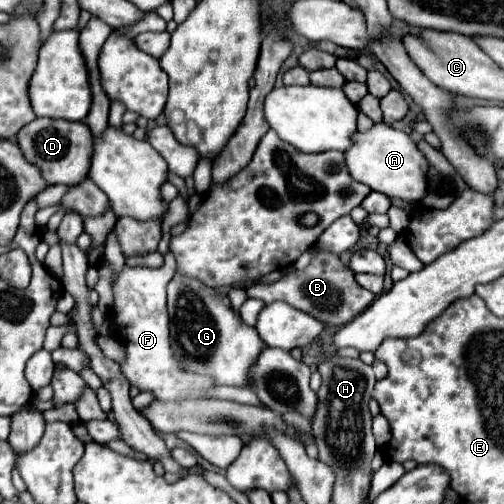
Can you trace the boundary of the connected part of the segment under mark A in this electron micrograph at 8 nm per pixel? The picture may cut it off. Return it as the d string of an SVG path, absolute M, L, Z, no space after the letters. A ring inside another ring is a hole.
M386 123L372 125L372 129L352 135L352 145L344 151L344 163L354 181L368 185L372 191L380 191L388 197L404 201L420 201L426 195L426 159L418 151L416 143L398 129Z

